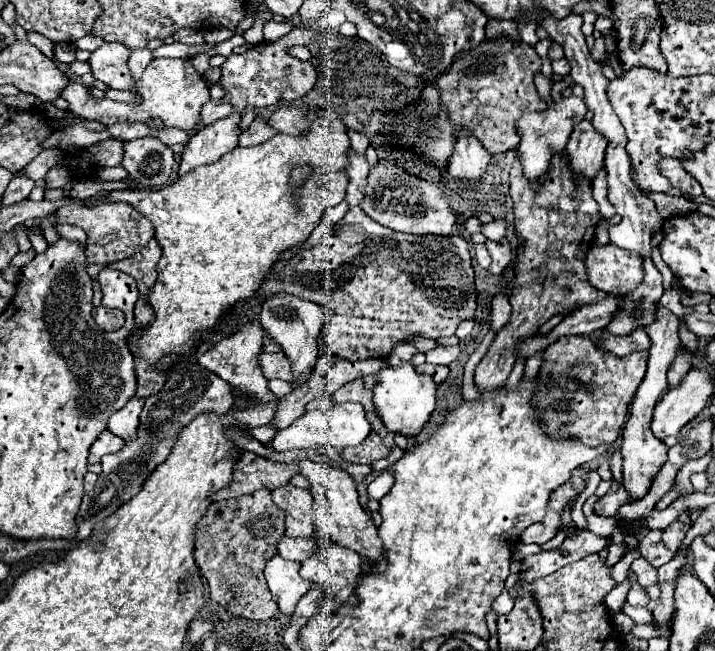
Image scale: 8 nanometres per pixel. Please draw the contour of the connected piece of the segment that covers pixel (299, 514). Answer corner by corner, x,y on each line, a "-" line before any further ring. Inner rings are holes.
287,484
283,488
273,490
273,502
285,512
285,534
291,538
311,538
313,536
313,520
311,520
311,504
313,498
307,490
295,488

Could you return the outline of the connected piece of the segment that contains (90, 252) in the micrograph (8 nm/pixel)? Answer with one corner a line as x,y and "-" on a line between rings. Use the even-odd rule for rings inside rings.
77,202
65,204
55,212
57,224
75,224
87,232
86,256
89,264
111,264
139,252
153,236
153,224
145,216
141,216
127,202
109,202
99,206
81,206

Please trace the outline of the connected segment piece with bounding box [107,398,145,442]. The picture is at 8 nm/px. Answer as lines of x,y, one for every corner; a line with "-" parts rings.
131,398
119,412
115,412
109,418
107,430
113,432
115,436
123,438
123,442
131,442
137,438
137,426
139,426
139,414
143,410
145,400

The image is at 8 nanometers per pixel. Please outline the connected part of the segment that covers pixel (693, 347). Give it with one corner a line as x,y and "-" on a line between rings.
679,316
679,338
681,338
681,344
683,346
687,346
691,352
697,352
697,336
691,332
691,330
687,330
687,326
683,324
683,316

